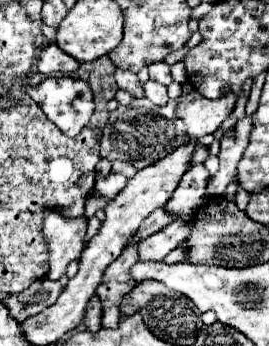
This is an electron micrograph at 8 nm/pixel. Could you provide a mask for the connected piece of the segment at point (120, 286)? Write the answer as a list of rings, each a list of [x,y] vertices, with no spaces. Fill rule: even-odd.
[[[127,245],[125,251],[121,253],[121,257],[115,259],[111,263],[111,267],[107,267],[107,271],[103,275],[103,283],[97,287],[97,295],[103,303],[101,327],[105,327],[105,329],[117,329],[117,325],[119,325],[121,299],[136,284],[136,281],[131,279],[131,275],[129,275],[129,269],[135,261],[137,261],[135,259],[135,245]]]

